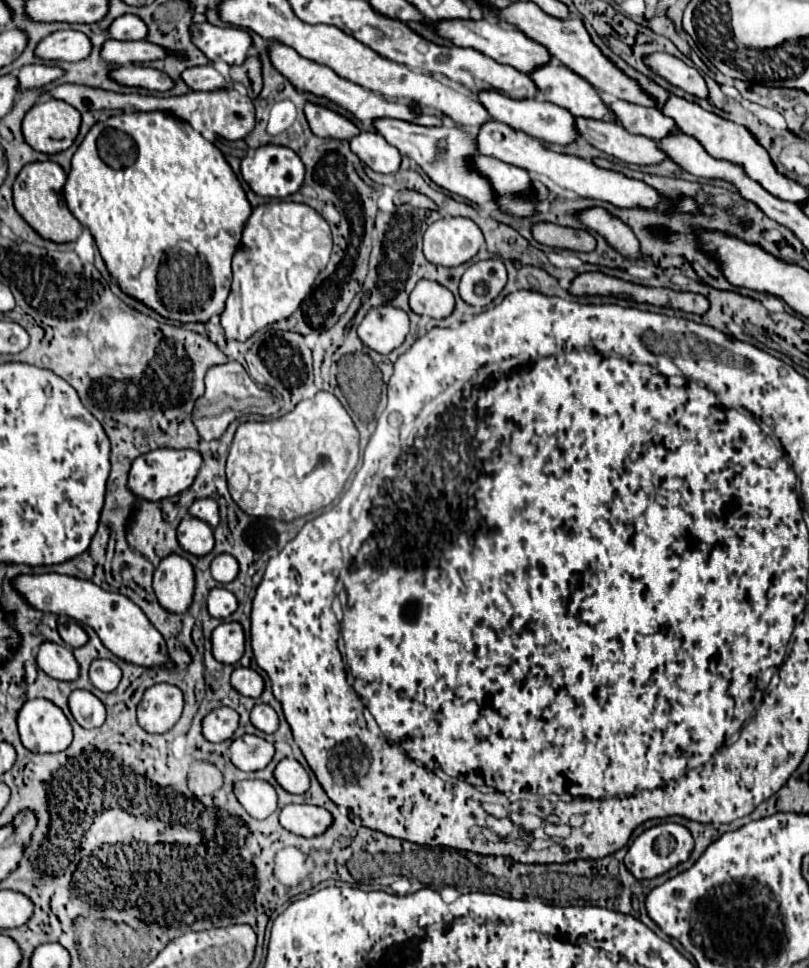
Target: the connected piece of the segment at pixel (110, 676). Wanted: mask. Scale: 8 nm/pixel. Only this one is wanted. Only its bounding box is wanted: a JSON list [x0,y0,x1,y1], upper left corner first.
[89,660,123,692]

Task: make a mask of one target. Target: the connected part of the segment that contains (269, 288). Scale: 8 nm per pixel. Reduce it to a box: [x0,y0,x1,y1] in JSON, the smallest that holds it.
[221,202,331,340]

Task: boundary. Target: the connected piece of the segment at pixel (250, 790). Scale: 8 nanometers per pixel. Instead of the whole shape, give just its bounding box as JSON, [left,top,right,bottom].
[233,780,277,818]

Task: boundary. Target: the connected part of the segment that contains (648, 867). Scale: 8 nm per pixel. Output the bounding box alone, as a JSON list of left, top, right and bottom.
[625,822,693,880]

